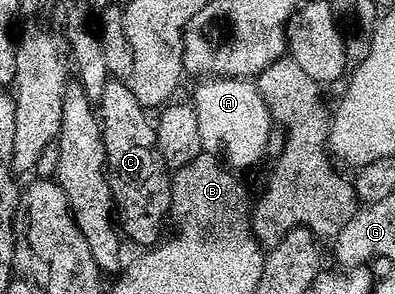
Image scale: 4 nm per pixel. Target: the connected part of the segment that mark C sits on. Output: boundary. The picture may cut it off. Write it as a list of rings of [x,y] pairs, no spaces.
[[[107,78],[103,95],[96,100],[96,114],[102,125],[106,180],[114,199],[117,226],[127,240],[130,238],[139,243],[139,248],[149,249],[163,238],[162,222],[166,223],[171,214],[171,172],[158,148],[155,124],[151,116],[150,119],[146,116],[149,115],[147,108],[136,101],[136,93],[132,93],[125,79]]]

